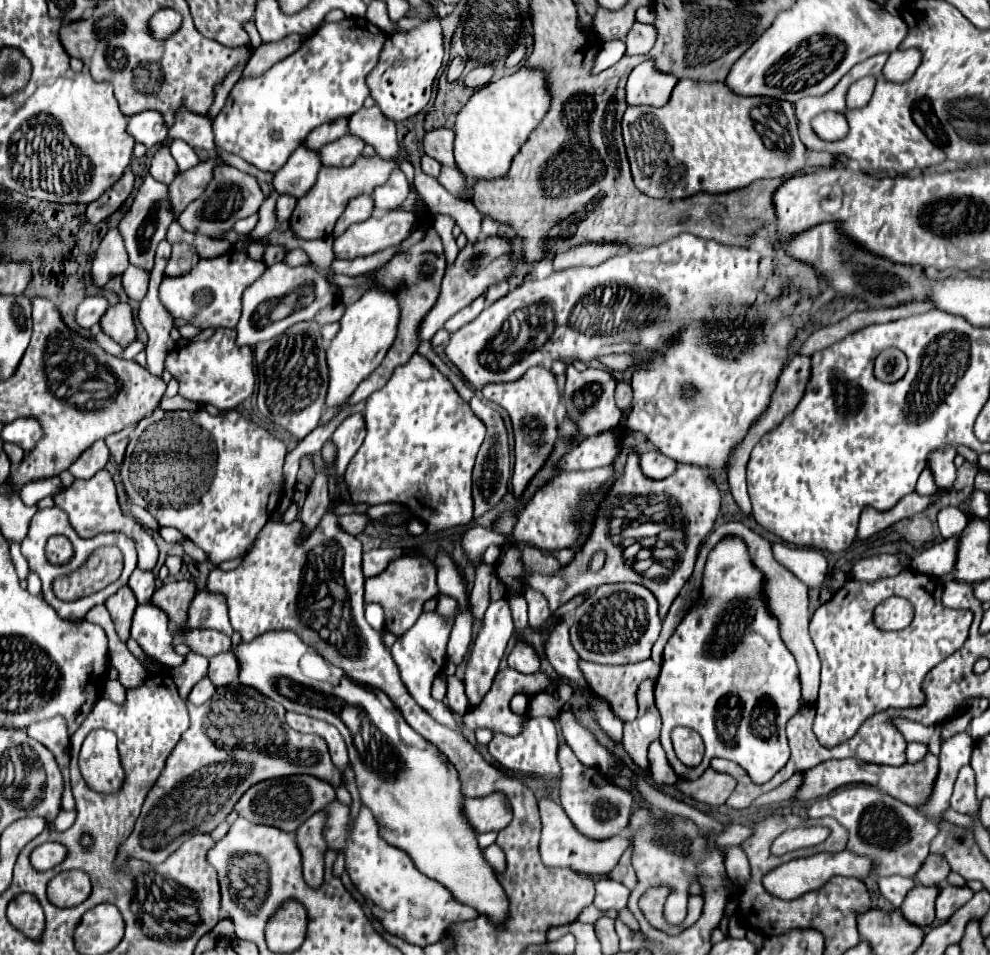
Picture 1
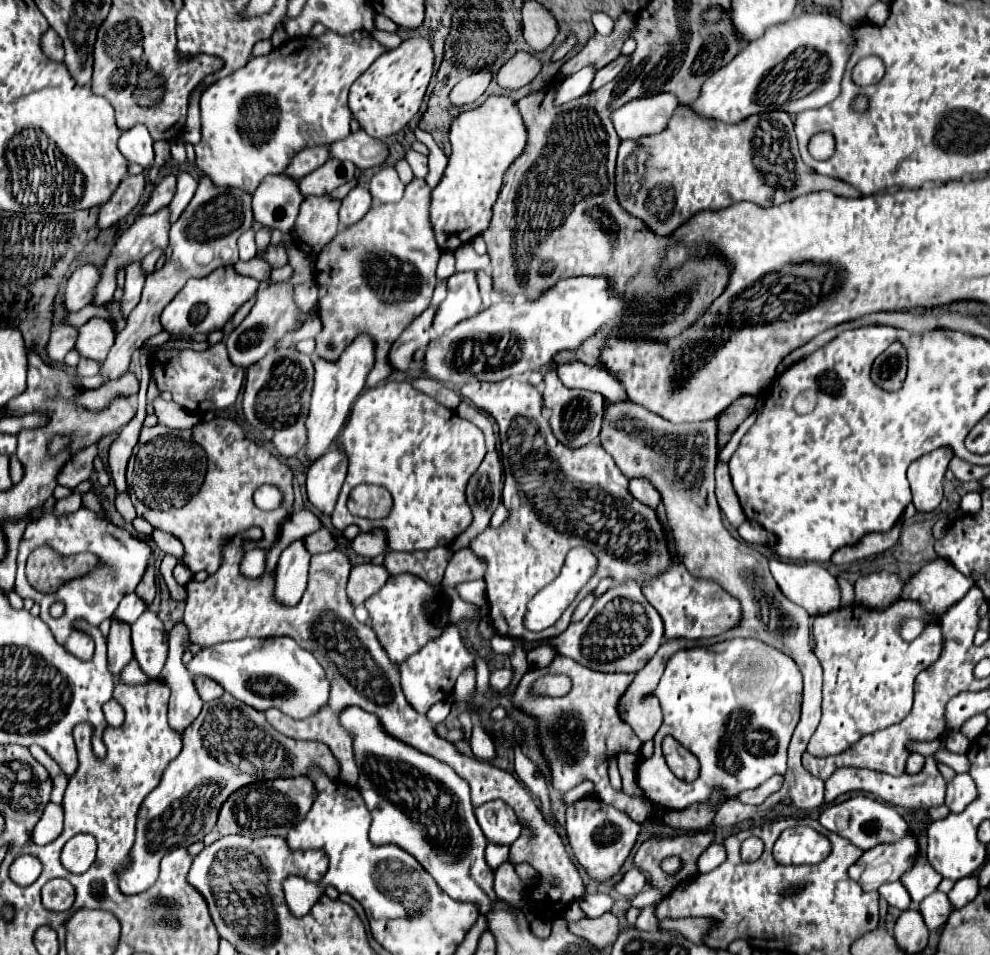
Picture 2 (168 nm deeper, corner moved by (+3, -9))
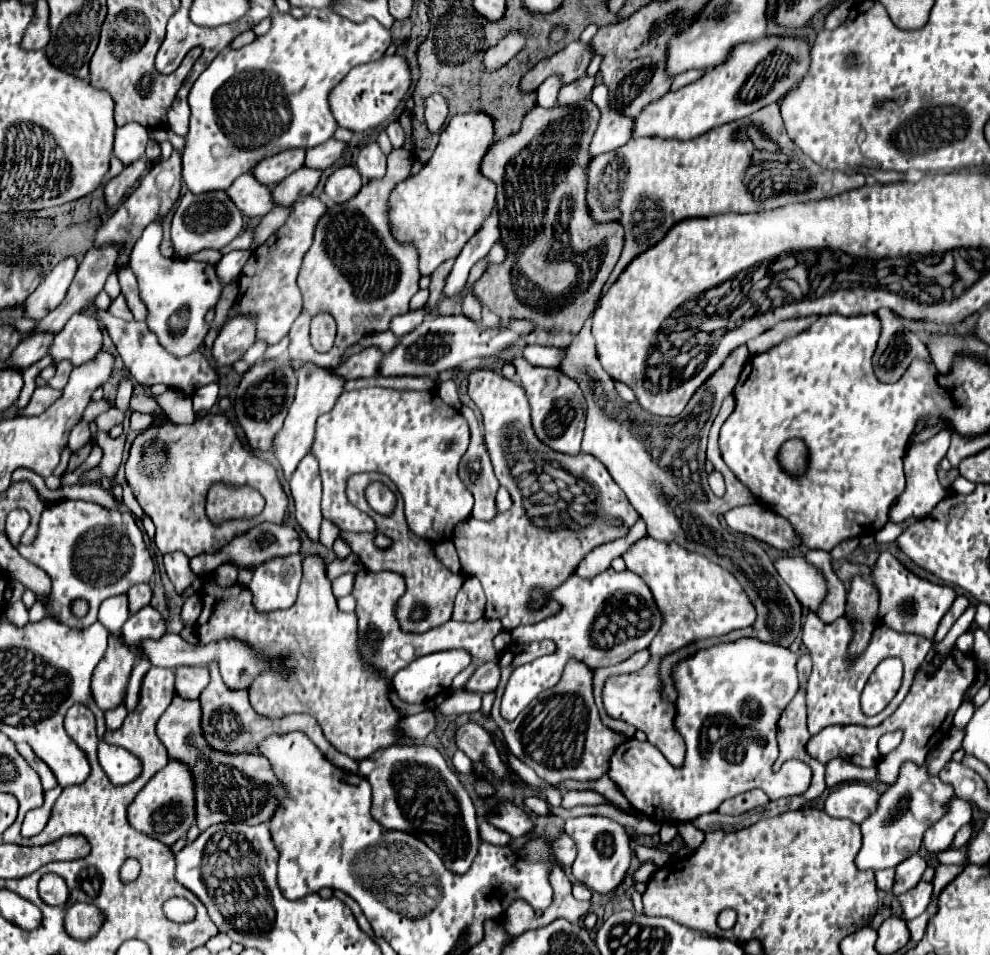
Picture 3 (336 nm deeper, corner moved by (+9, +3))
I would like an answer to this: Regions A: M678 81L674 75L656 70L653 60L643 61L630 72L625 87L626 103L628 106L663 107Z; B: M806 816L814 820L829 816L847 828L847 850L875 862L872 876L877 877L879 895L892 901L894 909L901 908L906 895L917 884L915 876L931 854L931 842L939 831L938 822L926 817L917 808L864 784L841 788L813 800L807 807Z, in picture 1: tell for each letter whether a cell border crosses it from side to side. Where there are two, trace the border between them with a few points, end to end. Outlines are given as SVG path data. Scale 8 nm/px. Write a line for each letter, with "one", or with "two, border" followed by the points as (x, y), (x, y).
A: one
B: two, border (877, 878), (889, 874), (901, 874), (914, 878)

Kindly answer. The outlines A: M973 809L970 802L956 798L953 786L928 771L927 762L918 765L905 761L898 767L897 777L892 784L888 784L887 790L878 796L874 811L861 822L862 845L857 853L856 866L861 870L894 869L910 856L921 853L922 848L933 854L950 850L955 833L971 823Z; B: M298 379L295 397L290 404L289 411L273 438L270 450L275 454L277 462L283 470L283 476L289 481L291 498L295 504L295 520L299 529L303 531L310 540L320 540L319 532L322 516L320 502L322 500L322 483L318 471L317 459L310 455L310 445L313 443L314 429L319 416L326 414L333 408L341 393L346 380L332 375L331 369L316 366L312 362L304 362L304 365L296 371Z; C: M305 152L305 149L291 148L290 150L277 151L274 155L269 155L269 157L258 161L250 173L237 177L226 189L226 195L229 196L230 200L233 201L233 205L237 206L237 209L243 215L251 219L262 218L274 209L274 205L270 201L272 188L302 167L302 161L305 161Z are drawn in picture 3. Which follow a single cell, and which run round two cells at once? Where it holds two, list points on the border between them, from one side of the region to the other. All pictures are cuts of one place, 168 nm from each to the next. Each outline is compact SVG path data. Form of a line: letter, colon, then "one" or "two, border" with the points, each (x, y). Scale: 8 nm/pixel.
A: two, border (955, 796), (947, 805), (947, 810), (944, 814), (922, 835), (922, 847)
B: two, border (309, 455), (296, 466), (289, 480)
C: two, border (249, 174), (259, 183), (271, 189)

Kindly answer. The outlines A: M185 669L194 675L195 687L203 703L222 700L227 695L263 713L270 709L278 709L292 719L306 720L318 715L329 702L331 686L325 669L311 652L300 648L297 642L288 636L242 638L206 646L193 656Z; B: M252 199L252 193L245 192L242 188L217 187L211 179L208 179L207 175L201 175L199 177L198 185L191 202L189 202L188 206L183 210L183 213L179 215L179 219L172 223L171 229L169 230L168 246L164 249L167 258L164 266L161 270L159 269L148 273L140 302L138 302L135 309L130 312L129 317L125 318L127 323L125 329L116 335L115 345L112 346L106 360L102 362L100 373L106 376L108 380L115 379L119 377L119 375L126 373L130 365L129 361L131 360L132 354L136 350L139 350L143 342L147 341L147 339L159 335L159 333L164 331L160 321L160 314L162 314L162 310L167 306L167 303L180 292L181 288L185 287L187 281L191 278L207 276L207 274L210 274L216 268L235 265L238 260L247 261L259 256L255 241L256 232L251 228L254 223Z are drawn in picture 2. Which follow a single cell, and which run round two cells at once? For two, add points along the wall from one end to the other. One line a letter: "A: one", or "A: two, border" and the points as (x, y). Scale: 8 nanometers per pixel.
A: two, border (194, 677), (199, 674), (207, 675), (222, 687), (225, 694)
B: two, border (251, 228), (247, 229), (237, 239), (238, 257), (240, 259)

